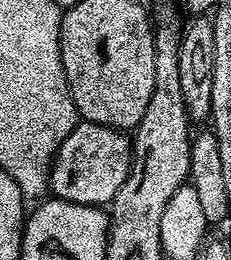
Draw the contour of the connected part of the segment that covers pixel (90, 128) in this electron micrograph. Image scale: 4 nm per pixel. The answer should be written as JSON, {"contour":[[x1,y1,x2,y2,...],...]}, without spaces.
{"contour":[[78,121,77,127,59,144,57,155,49,166,49,190,52,197,75,204,104,207,123,188,133,160,133,147,128,133,112,130,94,122]]}

